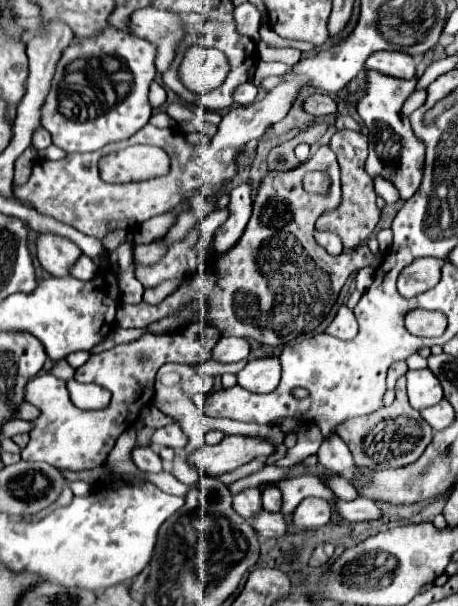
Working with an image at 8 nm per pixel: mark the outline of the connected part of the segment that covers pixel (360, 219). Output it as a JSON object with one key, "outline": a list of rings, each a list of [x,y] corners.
{"outline":[[[338,130],[330,138],[330,148],[334,150],[338,164],[340,164],[340,170],[342,170],[344,202],[340,204],[338,210],[332,210],[332,212],[326,212],[324,216],[320,216],[320,220],[316,222],[316,230],[338,234],[342,238],[344,248],[352,250],[372,234],[372,230],[374,230],[374,226],[378,224],[378,218],[380,218],[380,208],[376,204],[374,184],[372,184],[372,178],[364,170],[364,162],[368,158],[368,138],[362,132]]]}

